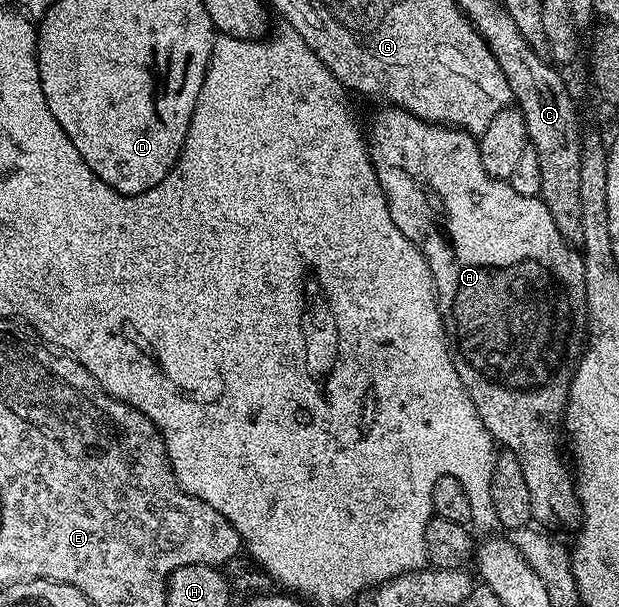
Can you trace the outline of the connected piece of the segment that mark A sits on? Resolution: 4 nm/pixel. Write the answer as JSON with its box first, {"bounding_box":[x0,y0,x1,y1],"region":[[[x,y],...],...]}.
{"bounding_box":[369,107,587,530],"region":[[[383,107],[383,110],[371,121],[371,133],[369,129],[369,152],[371,162],[375,168],[377,179],[381,183],[381,191],[387,200],[389,215],[393,215],[393,223],[397,223],[397,231],[405,235],[421,251],[421,255],[429,263],[429,271],[433,275],[435,294],[439,300],[439,310],[443,316],[443,326],[447,332],[451,358],[457,367],[457,375],[461,375],[461,383],[465,383],[465,391],[469,391],[469,399],[477,407],[485,427],[491,432],[492,438],[499,441],[506,452],[517,455],[521,463],[521,471],[525,471],[525,484],[529,486],[529,503],[531,504],[531,516],[540,526],[548,530],[571,529],[578,530],[583,523],[583,508],[579,502],[579,495],[575,487],[575,478],[572,470],[563,462],[559,454],[559,437],[555,429],[543,418],[543,413],[550,409],[567,408],[567,393],[571,389],[571,380],[575,369],[579,366],[579,359],[583,356],[587,339],[587,296],[585,295],[585,267],[583,266],[583,254],[572,242],[562,237],[549,210],[539,197],[529,195],[517,195],[513,187],[507,181],[498,181],[495,177],[481,167],[481,155],[476,138],[463,129],[453,129],[450,125],[430,125],[427,121],[417,119],[409,115],[403,109]]]}

